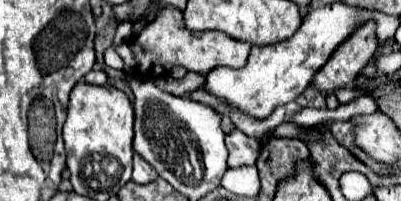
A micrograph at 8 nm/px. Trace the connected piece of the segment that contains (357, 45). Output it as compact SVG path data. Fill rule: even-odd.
M368 20L358 26L340 48L334 50L332 58L316 72L314 84L320 92L332 92L338 86L354 82L362 68L374 58L378 50L376 22Z

